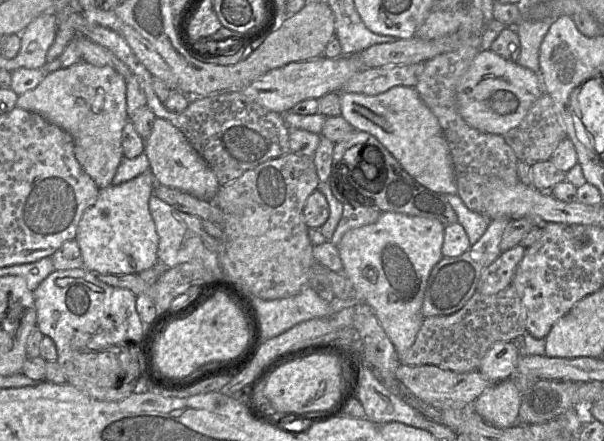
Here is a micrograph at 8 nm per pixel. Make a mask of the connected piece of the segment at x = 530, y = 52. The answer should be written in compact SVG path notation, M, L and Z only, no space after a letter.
M556 18L539 21L522 20L515 28L520 40L521 51L517 63L536 73L540 72L540 45Z

